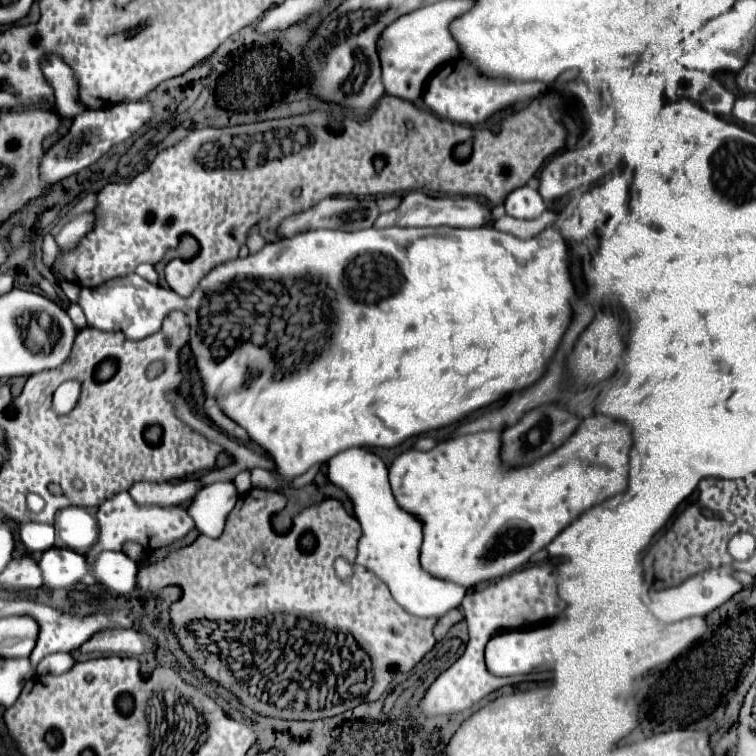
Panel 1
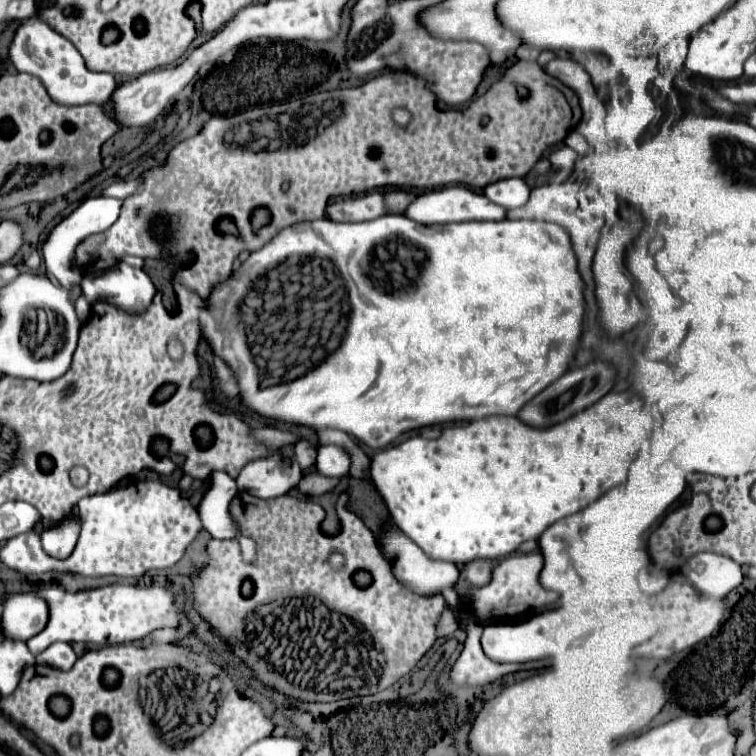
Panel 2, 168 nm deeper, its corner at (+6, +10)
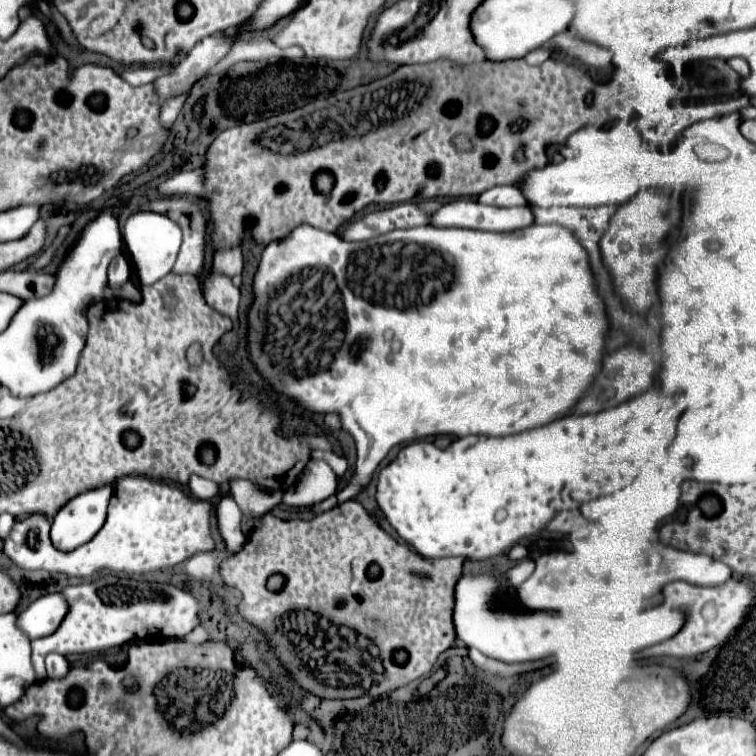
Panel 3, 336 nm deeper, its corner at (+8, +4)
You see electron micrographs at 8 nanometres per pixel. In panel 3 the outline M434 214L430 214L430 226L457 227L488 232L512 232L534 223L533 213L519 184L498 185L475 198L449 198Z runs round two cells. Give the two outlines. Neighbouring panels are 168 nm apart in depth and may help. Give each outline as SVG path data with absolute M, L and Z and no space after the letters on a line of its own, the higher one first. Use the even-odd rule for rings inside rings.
M519 184L491 187L489 190L482 192L477 200L484 205L502 208L528 205Z
M449 198L434 214L430 226L457 227L488 232L512 232L534 223L528 205L502 208L481 204L475 198Z

